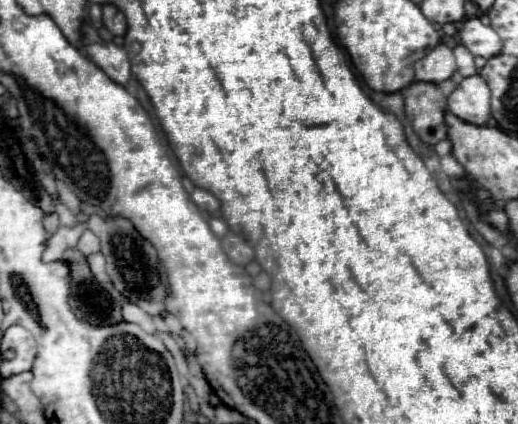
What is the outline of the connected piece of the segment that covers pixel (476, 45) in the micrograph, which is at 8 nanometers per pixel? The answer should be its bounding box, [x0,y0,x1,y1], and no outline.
[460,17,502,59]

